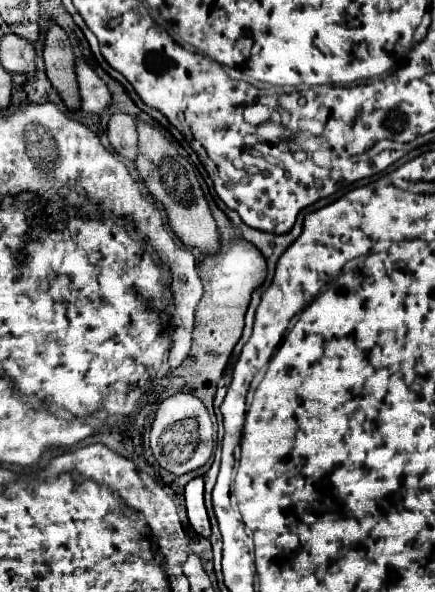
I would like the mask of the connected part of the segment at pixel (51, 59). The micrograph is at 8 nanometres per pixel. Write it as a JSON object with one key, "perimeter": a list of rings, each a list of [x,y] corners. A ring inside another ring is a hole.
{"perimeter":[[[53,24],[45,32],[43,44],[43,62],[47,78],[51,80],[53,88],[61,94],[65,106],[69,110],[79,110],[79,86],[75,80],[75,54],[71,50],[69,38],[61,26]]]}

